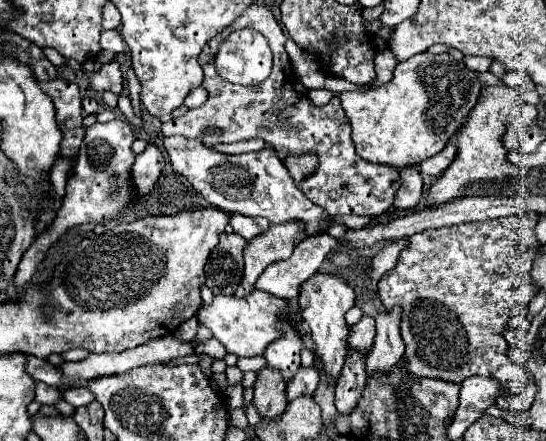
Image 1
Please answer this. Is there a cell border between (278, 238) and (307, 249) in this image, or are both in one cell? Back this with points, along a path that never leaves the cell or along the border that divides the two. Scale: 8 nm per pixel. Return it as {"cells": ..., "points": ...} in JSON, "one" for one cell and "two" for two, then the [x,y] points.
{"cells":"two","points":[[256,288],[255,283],[261,276],[261,273],[269,265],[288,259],[296,249],[296,246],[303,239],[306,239],[307,235]]}

